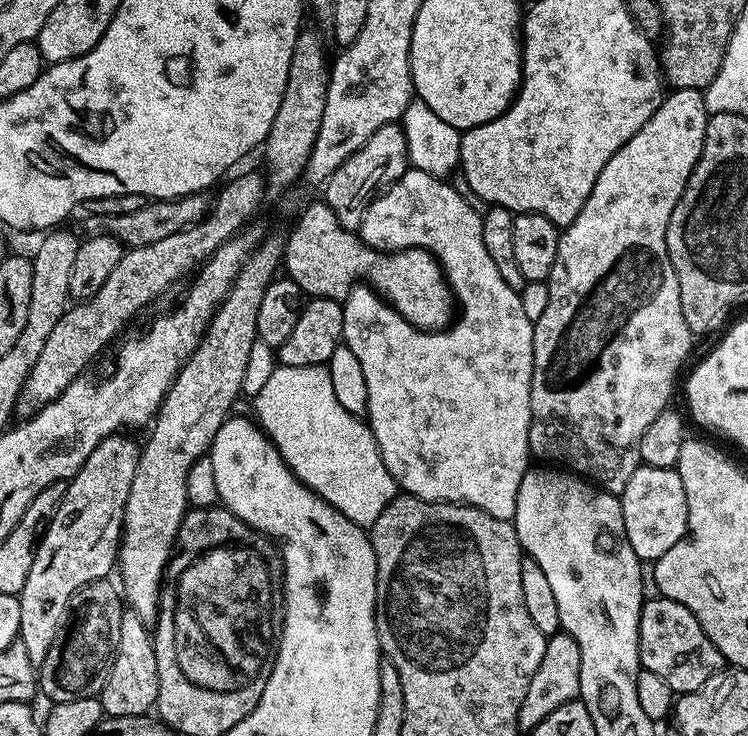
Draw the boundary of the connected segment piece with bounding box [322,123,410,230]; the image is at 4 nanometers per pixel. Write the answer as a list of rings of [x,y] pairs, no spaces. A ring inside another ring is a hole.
[[[399,123],[387,124],[367,140],[366,146],[354,150],[334,174],[323,185],[323,203],[334,212],[334,218],[342,222],[344,228],[359,229],[360,223],[364,221],[364,211],[368,209],[374,197],[391,186],[410,167],[407,152],[407,142],[403,127]]]

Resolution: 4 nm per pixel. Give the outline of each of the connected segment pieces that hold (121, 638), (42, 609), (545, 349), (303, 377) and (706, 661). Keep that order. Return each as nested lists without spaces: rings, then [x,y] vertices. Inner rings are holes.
[[[125,611],[122,618],[122,626],[118,626],[118,646],[116,647],[116,653],[114,654],[114,662],[110,666],[110,674],[106,678],[106,686],[102,686],[100,695],[98,697],[100,705],[104,707],[105,717],[118,716],[118,715],[146,715],[149,714],[156,707],[156,699],[158,698],[158,658],[156,657],[156,642],[153,633],[149,630],[147,625],[144,625],[142,618],[138,618],[138,614],[134,614],[132,611]]]
[[[124,435],[107,436],[94,446],[90,458],[86,458],[75,476],[67,481],[66,494],[36,547],[34,566],[30,566],[26,586],[22,586],[19,594],[22,622],[18,639],[26,646],[30,662],[37,666],[46,662],[46,654],[50,654],[50,646],[54,646],[60,620],[72,595],[90,582],[111,577],[117,567],[124,511],[141,449],[139,443]]]
[[[678,88],[669,91],[661,100],[658,110],[626,142],[616,151],[614,158],[602,166],[602,174],[598,174],[598,182],[594,182],[594,190],[590,190],[590,198],[583,202],[582,210],[578,210],[578,218],[570,222],[561,231],[558,242],[558,254],[554,258],[554,266],[550,270],[546,281],[550,298],[546,301],[546,310],[542,318],[538,318],[532,325],[534,330],[534,362],[532,363],[532,385],[530,386],[530,438],[528,451],[537,461],[547,462],[552,466],[559,466],[569,472],[596,485],[601,492],[615,492],[626,490],[626,482],[630,482],[630,474],[641,466],[640,447],[642,434],[646,434],[646,426],[658,418],[669,407],[672,400],[672,391],[676,388],[676,375],[692,348],[694,333],[686,326],[686,318],[682,318],[682,298],[678,294],[678,278],[674,274],[674,266],[666,250],[666,230],[670,222],[670,214],[674,214],[674,206],[678,198],[682,198],[682,190],[702,154],[702,142],[706,138],[706,126],[710,113],[704,93],[699,88]]]
[[[280,364],[276,366],[273,370],[273,374],[267,379],[266,386],[263,386],[262,390],[258,391],[258,394],[251,401],[251,404],[253,410],[256,411],[256,413],[254,413],[255,419],[258,421],[260,427],[264,429],[268,439],[272,441],[272,444],[280,452],[280,457],[288,463],[288,469],[290,469],[311,492],[317,492],[330,506],[334,506],[343,516],[350,518],[350,522],[361,526],[371,526],[378,516],[382,514],[382,510],[386,510],[386,506],[389,502],[398,495],[397,482],[390,474],[390,470],[386,470],[386,462],[382,462],[382,454],[378,450],[378,442],[374,438],[374,434],[361,417],[350,414],[338,402],[337,396],[334,395],[334,385],[330,382],[330,374],[325,365],[286,366],[285,364]]]
[[[655,598],[645,600],[638,622],[638,650],[641,669],[650,674],[658,674],[674,694],[698,690],[706,678],[714,678],[726,667],[724,655],[706,638],[698,618],[673,600]]]

